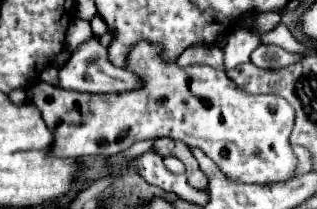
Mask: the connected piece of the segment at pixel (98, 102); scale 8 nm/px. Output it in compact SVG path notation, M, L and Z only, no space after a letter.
M140 40L132 46L132 50L128 52L128 58L126 58L126 70L130 70L132 74L138 76L140 80L140 86L134 88L134 90L126 90L126 92L120 92L120 94L90 94L90 92L72 92L72 90L62 90L62 88L56 88L56 86L50 86L42 80L36 80L30 88L28 88L28 100L32 100L32 104L36 104L42 112L42 118L44 122L48 124L48 128L52 128L52 132L56 132L56 156L72 156L72 158L78 158L78 156L114 156L126 148L130 148L134 142L140 142L140 140L156 140L156 138L162 138L162 136L168 136L168 138L174 138L174 140L182 140L184 144L188 146L194 146L194 148L200 148L208 158L212 158L216 162L216 166L232 180L238 180L238 182L246 182L246 184L268 184L268 182L286 182L286 180L292 180L296 176L296 166L298 166L298 158L290 146L290 132L294 128L294 108L280 96L274 96L274 94L268 94L268 96L248 96L246 92L240 92L240 88L236 88L236 84L232 84L232 80L228 80L228 76L224 74L224 70L218 70L218 68L212 68L212 66L206 66L206 64L192 64L192 66L178 66L176 60L174 62L166 62L162 58L162 48L158 44L152 44L152 42L146 42L146 40Z

